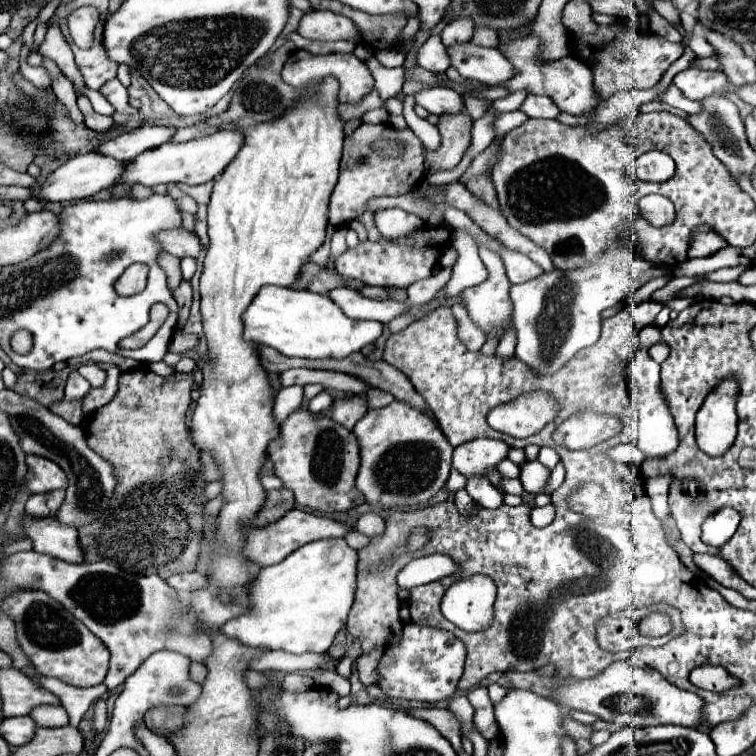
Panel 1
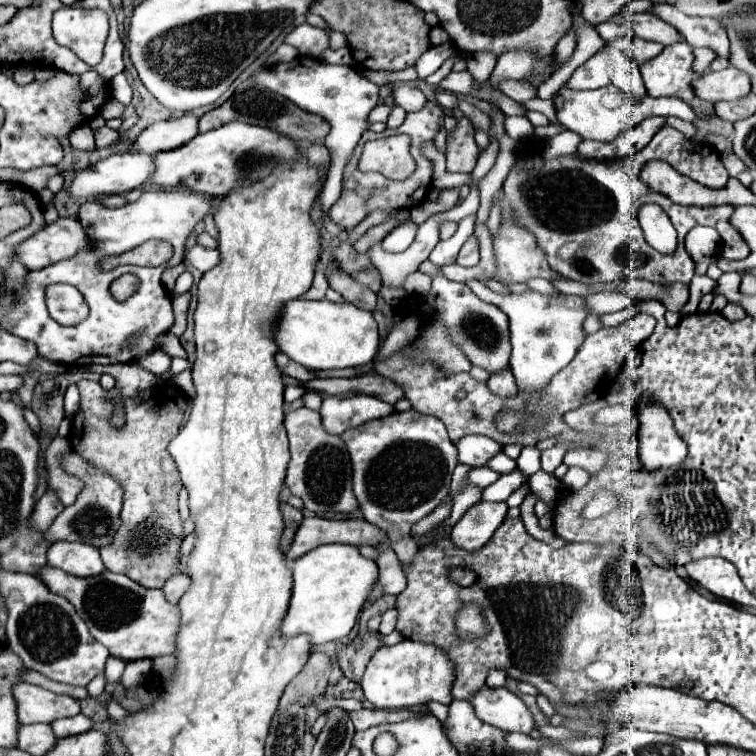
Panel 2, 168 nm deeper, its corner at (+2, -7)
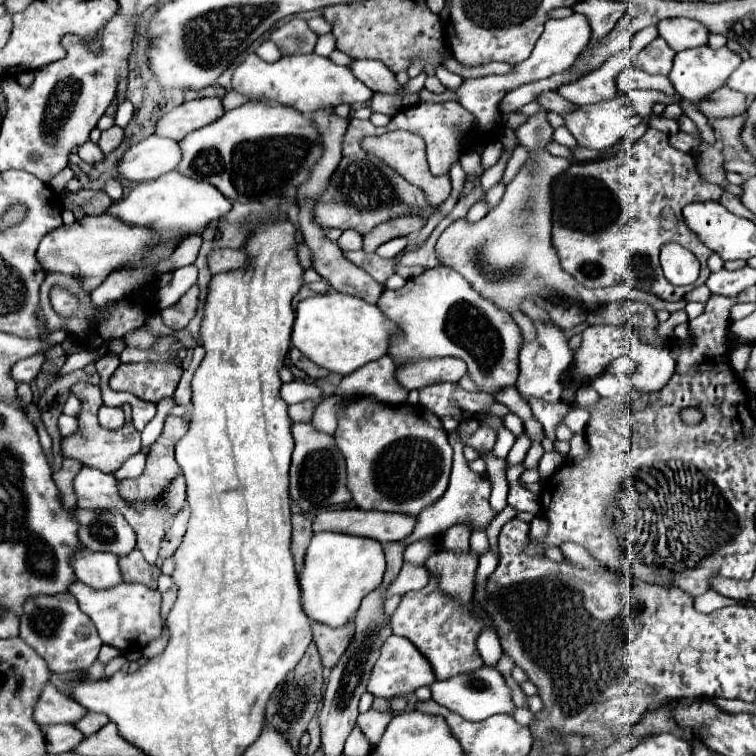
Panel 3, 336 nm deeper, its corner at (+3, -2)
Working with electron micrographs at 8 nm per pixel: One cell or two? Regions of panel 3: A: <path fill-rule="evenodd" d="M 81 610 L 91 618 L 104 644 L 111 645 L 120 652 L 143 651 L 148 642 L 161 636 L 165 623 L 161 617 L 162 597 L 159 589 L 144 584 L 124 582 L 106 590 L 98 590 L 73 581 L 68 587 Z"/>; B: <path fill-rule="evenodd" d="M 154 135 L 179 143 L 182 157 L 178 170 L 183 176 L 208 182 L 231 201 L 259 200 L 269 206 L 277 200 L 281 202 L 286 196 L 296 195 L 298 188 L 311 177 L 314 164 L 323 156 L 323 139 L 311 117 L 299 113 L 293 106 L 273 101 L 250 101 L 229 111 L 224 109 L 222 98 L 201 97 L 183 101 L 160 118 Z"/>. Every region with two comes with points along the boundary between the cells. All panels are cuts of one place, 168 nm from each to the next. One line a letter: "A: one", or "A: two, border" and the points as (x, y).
A: one
B: two, border (225, 110), (217, 119), (190, 131), (178, 142)

